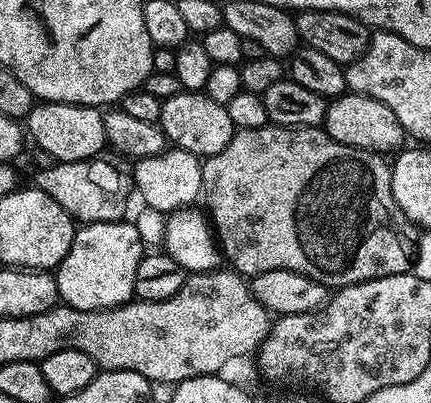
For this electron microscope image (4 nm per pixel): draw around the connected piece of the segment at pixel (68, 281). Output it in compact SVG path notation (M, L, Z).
M121 220L86 223L74 231L71 250L67 250L67 258L55 269L58 297L68 307L79 310L118 308L134 299L135 270L139 270L143 245L136 223L125 223Z

